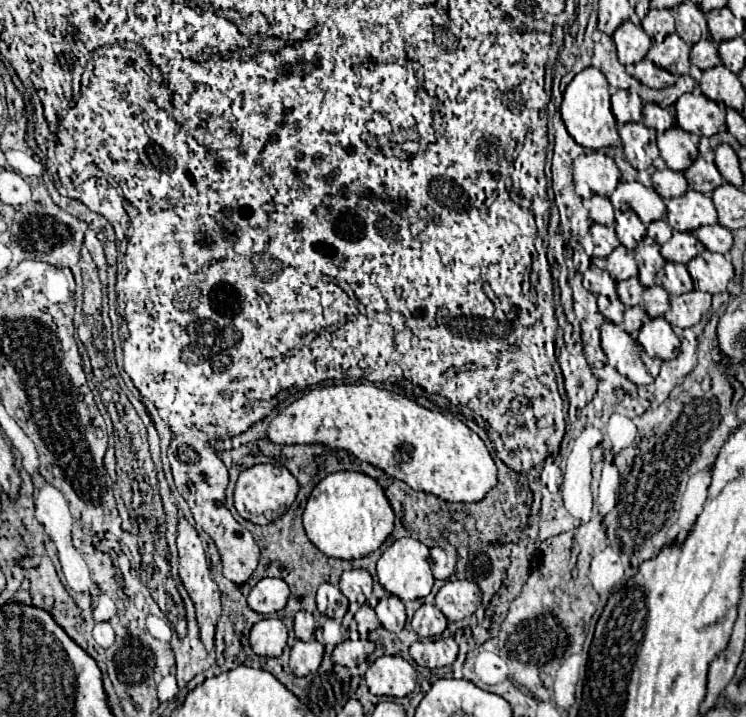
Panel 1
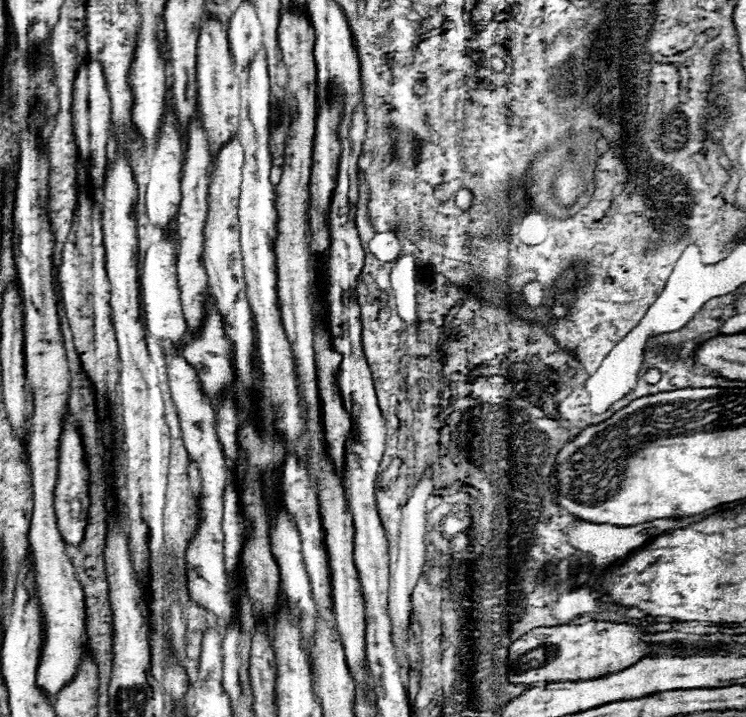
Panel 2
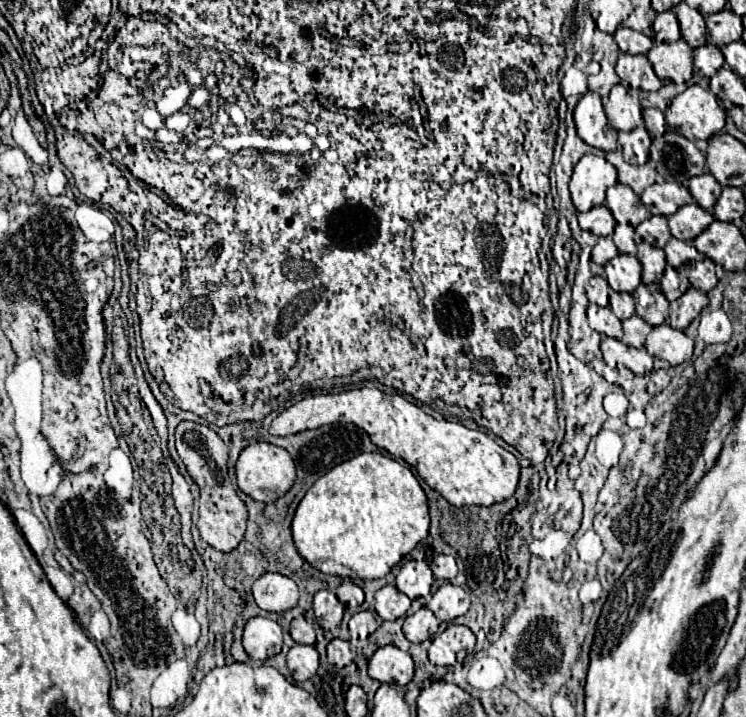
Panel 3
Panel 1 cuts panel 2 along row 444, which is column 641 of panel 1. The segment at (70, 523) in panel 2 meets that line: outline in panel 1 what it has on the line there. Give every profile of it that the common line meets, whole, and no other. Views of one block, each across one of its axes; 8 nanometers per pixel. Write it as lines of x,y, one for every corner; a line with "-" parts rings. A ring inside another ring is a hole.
648,58
636,64
634,78
648,88
668,88
668,86
674,86
676,82
676,78
670,72
666,72
664,68
658,68
654,62
648,62

